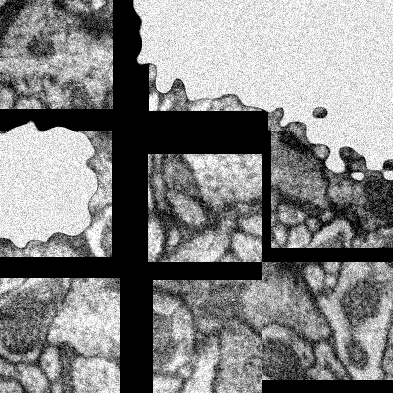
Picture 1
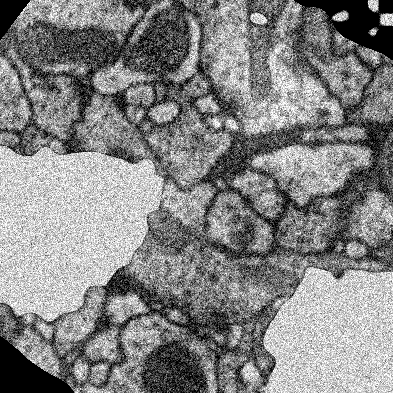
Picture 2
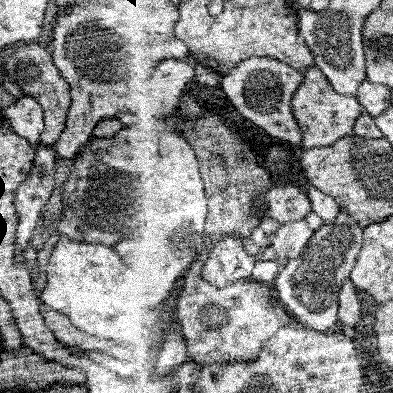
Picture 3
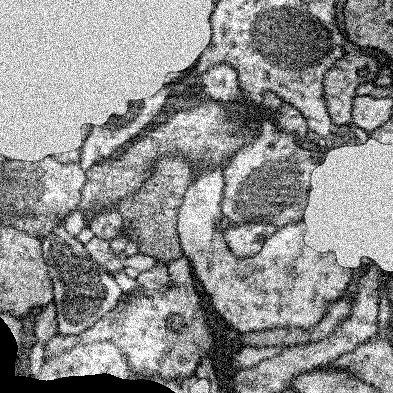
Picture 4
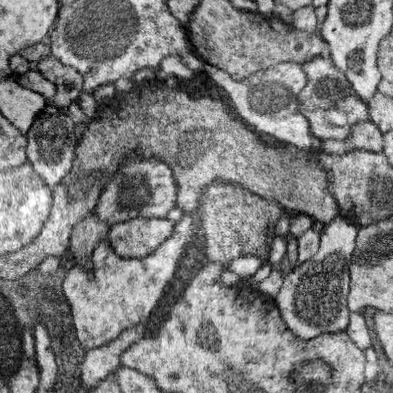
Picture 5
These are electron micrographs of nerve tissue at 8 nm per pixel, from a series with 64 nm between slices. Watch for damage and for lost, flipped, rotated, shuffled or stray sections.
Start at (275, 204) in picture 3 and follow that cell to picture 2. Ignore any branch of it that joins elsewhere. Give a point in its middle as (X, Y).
(136, 114)

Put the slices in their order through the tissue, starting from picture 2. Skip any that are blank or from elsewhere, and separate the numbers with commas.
2, 5, 1, 4, 3

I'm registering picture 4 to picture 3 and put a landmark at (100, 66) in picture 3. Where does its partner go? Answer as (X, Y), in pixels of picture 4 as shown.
(291, 52)

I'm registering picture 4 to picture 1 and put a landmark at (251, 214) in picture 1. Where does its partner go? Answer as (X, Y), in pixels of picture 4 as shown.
(259, 342)

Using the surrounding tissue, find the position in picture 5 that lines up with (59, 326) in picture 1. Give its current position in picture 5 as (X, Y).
(355, 290)

